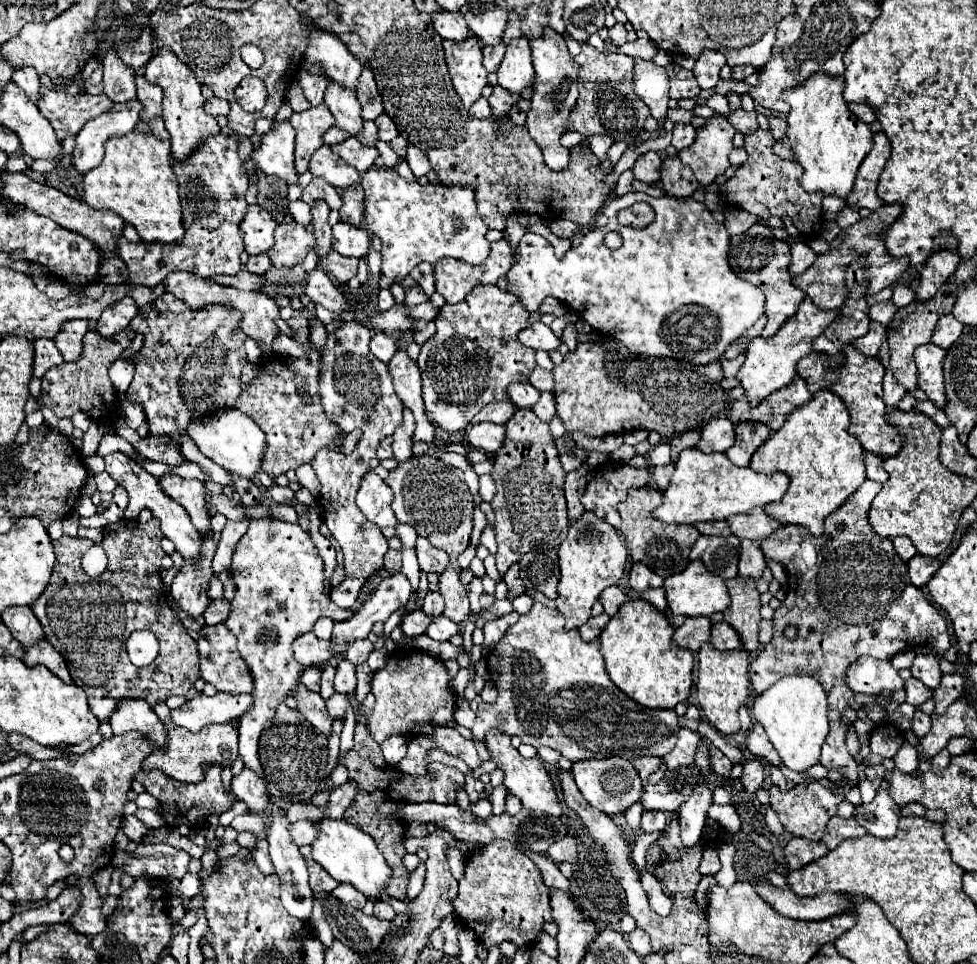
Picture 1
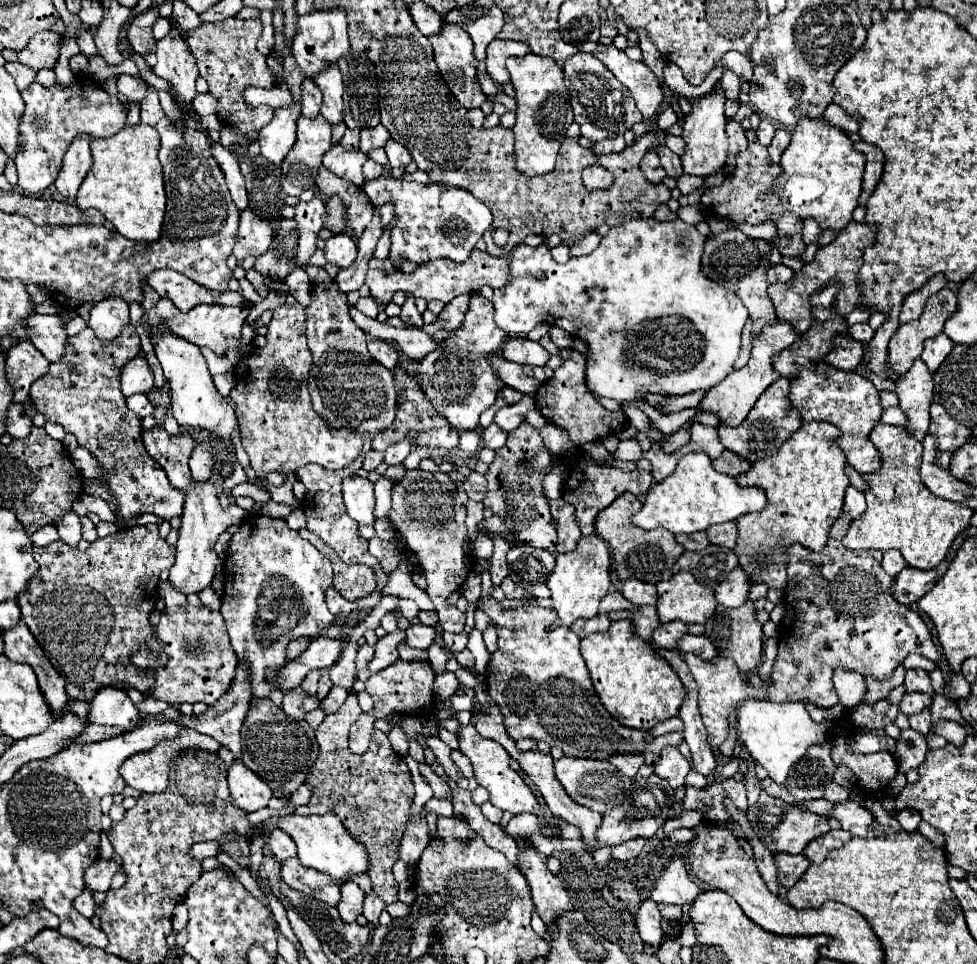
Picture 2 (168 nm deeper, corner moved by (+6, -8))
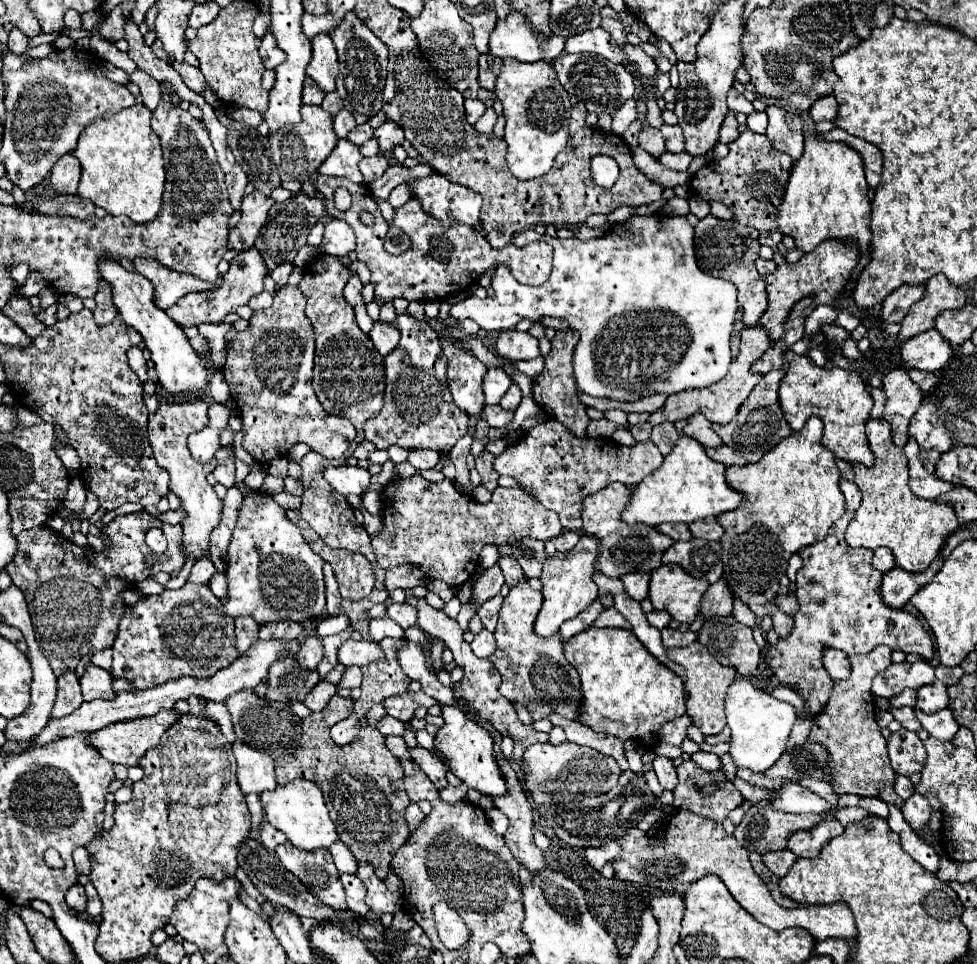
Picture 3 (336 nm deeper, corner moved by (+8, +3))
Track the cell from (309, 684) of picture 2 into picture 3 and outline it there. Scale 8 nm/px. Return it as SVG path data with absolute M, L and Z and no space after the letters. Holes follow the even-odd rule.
M305 636L301 638L301 652L297 654L297 660L301 666L305 666L307 670L315 670L317 664L321 662L323 658L323 644L321 644L321 638L317 636Z

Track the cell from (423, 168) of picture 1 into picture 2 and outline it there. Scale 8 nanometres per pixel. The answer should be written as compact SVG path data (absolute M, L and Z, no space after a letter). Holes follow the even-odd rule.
M389 139L387 143L385 143L385 153L387 153L387 157L389 157L389 165L391 167L407 167L413 159L411 159L411 153L403 147L403 145L399 145L399 143L395 143L393 139Z

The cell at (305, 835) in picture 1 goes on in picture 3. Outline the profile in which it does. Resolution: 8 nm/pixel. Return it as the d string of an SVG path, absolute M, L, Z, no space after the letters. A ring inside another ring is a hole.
M265 822L265 824L261 826L261 842L263 842L263 846L265 846L269 852L273 852L279 844L287 842L287 838L285 838L283 832L279 832L279 830L273 828L269 822Z

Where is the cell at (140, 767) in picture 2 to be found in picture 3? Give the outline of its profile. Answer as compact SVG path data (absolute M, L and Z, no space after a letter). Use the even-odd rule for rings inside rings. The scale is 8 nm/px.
M161 710L153 718L141 718L141 720L131 720L131 722L123 722L123 724L111 724L99 732L89 734L87 744L91 744L95 750L99 750L99 754L103 758L107 758L109 762L123 764L123 766L131 768L131 766L137 766L139 758L145 756L145 752L149 748L155 748L159 744L159 738L163 736L163 732L177 718L179 718L179 714L175 710Z

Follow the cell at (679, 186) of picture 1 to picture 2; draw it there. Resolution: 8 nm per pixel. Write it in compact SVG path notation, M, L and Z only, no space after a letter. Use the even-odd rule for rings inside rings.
M659 145L657 147L657 155L661 159L661 165L665 169L665 173L673 179L679 179L683 175L683 169L681 169L681 159L677 155L673 155L673 151L669 151L665 145Z

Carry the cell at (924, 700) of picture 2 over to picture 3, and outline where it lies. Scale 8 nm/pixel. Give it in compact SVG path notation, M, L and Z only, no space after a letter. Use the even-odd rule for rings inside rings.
M933 682L933 684L927 684L917 690L917 706L915 708L923 710L927 714L943 710L943 708L947 708L947 704L949 704L947 686L941 682Z

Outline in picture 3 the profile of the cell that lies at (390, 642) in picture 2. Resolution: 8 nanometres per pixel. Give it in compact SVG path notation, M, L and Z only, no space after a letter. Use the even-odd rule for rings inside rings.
M345 640L337 652L337 660L343 666L365 666L373 660L381 660L383 652L381 646L375 642L355 642L355 640Z

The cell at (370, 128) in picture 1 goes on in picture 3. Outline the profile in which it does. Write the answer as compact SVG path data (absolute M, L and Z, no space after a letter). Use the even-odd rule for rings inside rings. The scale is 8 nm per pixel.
M345 108L339 110L339 114L333 120L335 120L335 134L339 138L345 138L357 126L355 120L353 120L353 114L349 110L345 110Z

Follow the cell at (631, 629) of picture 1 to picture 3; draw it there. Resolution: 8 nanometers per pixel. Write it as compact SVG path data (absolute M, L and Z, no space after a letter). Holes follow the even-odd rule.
M587 628L579 632L563 646L565 658L573 664L581 678L581 708L579 722L589 726L593 732L615 736L619 740L635 740L643 748L655 746L659 742L659 730L665 720L673 720L685 714L683 680L663 666L629 630L621 628Z

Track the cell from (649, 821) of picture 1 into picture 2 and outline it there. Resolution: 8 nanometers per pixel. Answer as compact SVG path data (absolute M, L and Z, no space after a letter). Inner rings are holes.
M635 837L631 841L625 841L625 843L619 843L613 847L613 859L619 863L619 861L629 861L633 857L637 857L641 853L645 845L645 839L643 837Z

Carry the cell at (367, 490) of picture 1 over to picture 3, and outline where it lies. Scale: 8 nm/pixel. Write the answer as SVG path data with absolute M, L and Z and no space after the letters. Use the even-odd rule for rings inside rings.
M329 466L323 472L325 480L343 496L347 494L363 494L369 486L369 472L359 466Z

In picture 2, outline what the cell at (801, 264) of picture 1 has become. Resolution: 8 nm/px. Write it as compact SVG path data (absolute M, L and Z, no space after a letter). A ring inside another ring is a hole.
M783 263L773 265L773 267L767 271L767 279L769 279L769 283L777 283L777 281L789 281L791 277L793 277L793 269L785 267Z

